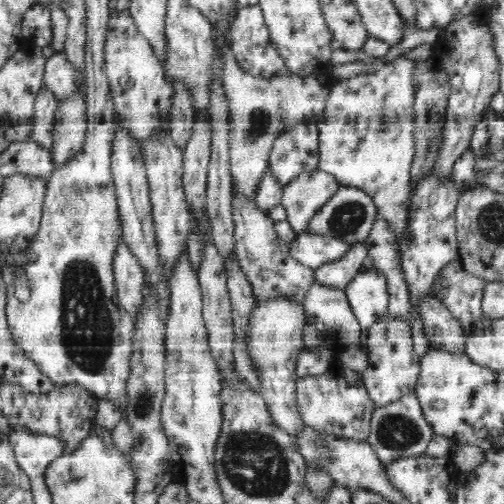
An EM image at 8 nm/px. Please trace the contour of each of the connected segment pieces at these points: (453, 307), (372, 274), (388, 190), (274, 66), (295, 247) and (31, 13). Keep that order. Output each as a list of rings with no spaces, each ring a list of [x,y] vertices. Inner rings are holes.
[[[459,259],[441,270],[441,293],[436,297],[461,322],[465,335],[471,334],[472,326],[483,317],[482,296],[486,284],[485,280],[466,272]]]
[[[373,266],[358,270],[350,284],[346,284],[345,293],[364,330],[388,316],[389,288],[384,275]]]
[[[400,54],[396,59],[390,61],[386,66],[380,68],[378,71],[374,71],[370,74],[357,74],[347,79],[333,80],[330,84],[330,92],[327,99],[327,104],[325,110],[317,121],[319,129],[319,170],[322,170],[328,175],[334,176],[336,181],[342,186],[356,187],[368,196],[372,197],[374,204],[377,206],[377,217],[382,217],[390,229],[392,229],[397,242],[399,242],[399,247],[402,248],[404,244],[404,237],[406,235],[407,228],[407,216],[408,216],[408,202],[410,200],[410,194],[412,186],[410,185],[410,168],[412,168],[412,162],[414,162],[414,96],[416,87],[413,85],[412,77],[415,71],[415,61],[411,59],[406,59],[405,54]]]
[[[260,5],[244,6],[236,12],[235,18],[229,26],[228,43],[240,68],[244,72],[250,73],[251,76],[269,79],[272,76],[292,73],[278,53],[277,46],[271,42],[271,36],[264,22]]]
[[[299,233],[295,242],[289,244],[289,249],[293,258],[316,270],[346,256],[351,244],[326,236]]]
[[[35,3],[30,4],[22,24],[22,34],[25,39],[32,40],[37,49],[49,46],[52,42],[51,9]]]

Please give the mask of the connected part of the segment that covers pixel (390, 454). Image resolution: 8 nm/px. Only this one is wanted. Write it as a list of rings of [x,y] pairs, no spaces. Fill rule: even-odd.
[[[413,393],[402,396],[400,400],[396,400],[396,403],[388,404],[388,407],[375,408],[370,420],[370,436],[367,442],[372,445],[380,462],[386,465],[398,458],[426,454],[428,442],[434,438],[434,434],[434,430],[425,419],[418,397]]]

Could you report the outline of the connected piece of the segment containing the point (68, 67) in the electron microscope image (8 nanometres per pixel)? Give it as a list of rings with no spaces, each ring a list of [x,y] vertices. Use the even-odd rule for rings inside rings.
[[[64,51],[47,58],[42,82],[58,101],[68,100],[69,96],[74,96],[76,88],[80,88],[80,78]]]

